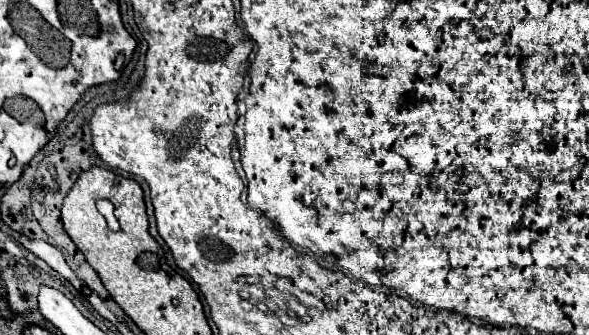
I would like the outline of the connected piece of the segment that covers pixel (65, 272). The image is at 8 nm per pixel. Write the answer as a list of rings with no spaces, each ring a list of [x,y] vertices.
[[[17,236],[17,240],[19,240],[29,252],[33,252],[37,258],[41,258],[43,262],[47,262],[57,274],[61,274],[65,280],[69,280],[69,282],[73,284],[73,288],[77,288],[79,292],[85,288],[85,284],[83,284],[83,282],[75,276],[75,272],[67,266],[63,254],[61,254],[55,246],[47,244],[45,240],[29,240],[27,236]]]

